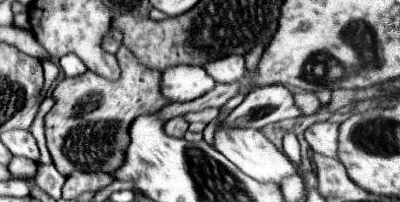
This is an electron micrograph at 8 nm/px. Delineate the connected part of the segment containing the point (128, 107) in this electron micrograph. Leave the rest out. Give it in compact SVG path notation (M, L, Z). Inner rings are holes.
M127 47L117 51L117 61L121 67L119 81L107 81L87 71L79 77L65 77L53 89L55 105L45 117L45 137L53 163L63 175L75 169L115 173L125 161L129 125L135 117L151 111L151 107L165 107L169 103L159 91L159 71L139 65L137 57Z

